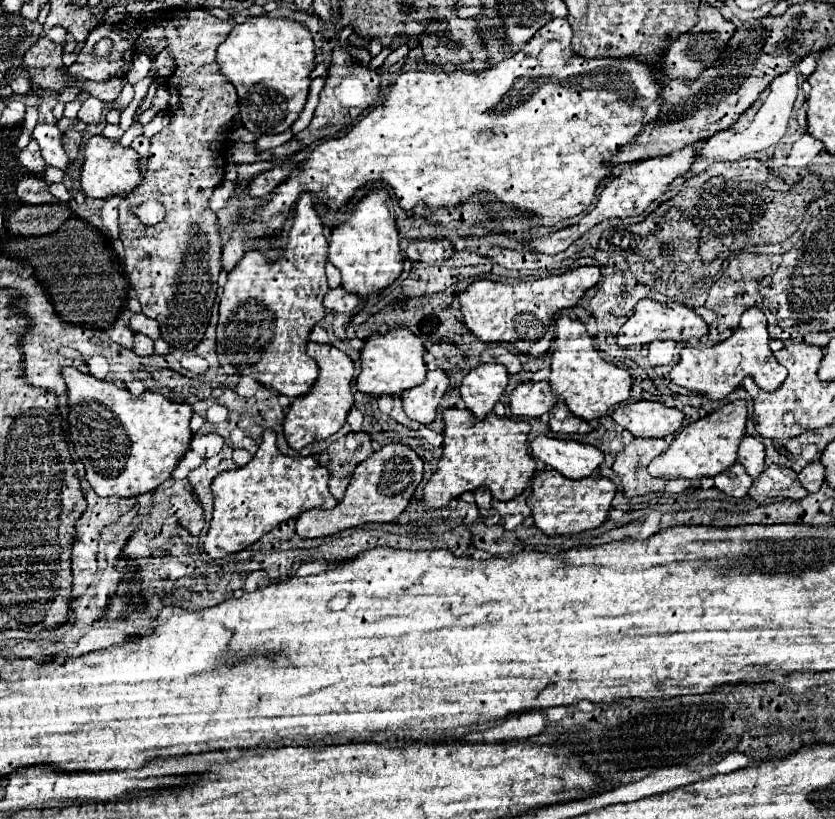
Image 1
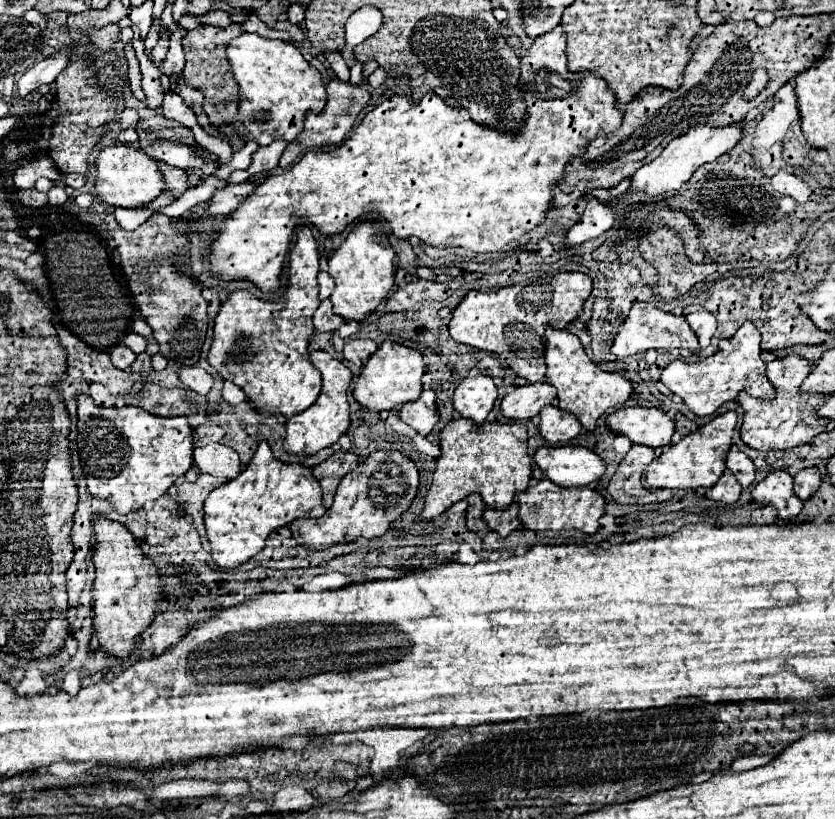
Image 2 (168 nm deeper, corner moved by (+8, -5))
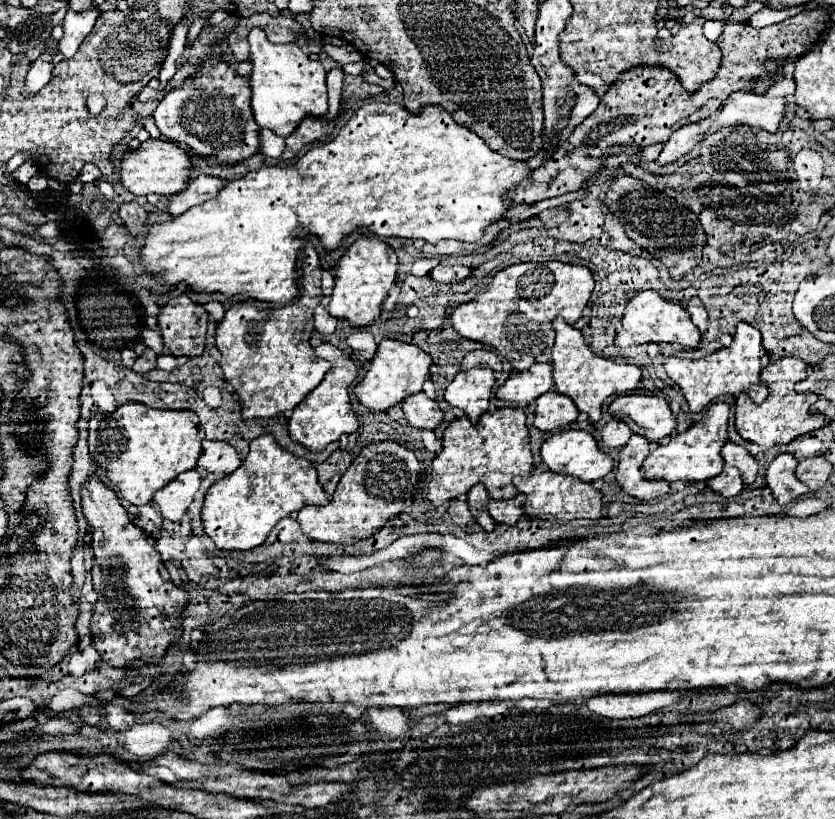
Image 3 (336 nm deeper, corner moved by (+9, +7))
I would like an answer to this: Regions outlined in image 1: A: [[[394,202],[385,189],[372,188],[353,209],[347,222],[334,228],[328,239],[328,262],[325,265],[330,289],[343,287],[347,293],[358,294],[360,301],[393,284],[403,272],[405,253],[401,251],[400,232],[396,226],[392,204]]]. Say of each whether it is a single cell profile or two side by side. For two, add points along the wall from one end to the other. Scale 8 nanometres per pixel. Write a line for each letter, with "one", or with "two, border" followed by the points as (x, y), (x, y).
A: two, border (328, 262), (340, 273), (341, 286)

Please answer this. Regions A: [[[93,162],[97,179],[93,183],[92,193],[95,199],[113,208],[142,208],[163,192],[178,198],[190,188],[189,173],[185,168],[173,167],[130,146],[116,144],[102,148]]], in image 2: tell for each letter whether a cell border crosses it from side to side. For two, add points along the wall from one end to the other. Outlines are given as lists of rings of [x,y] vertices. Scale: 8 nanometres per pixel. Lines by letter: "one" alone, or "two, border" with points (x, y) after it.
A: two, border (158, 160), (157, 168), (162, 175), (165, 191)

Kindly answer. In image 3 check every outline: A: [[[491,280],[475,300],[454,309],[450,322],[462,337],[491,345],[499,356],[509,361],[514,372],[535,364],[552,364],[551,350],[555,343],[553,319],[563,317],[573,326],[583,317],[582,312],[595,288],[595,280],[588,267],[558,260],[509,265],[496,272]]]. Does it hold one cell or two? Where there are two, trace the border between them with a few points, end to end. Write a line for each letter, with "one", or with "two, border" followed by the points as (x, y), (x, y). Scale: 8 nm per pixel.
A: one

